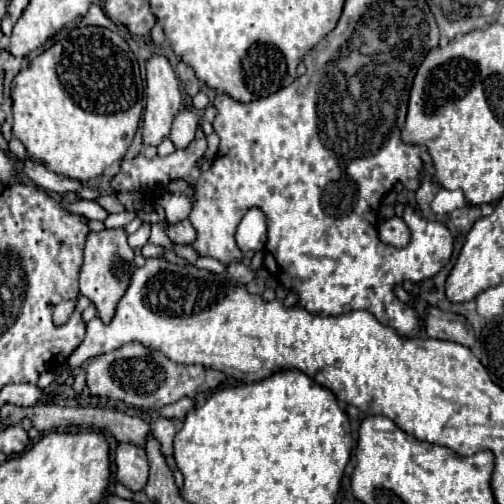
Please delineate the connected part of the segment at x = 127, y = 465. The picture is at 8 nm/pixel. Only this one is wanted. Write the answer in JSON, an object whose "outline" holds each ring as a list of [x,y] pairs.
{"outline":[[[119,444],[115,452],[117,480],[131,492],[141,492],[149,480],[149,458],[143,448]]]}

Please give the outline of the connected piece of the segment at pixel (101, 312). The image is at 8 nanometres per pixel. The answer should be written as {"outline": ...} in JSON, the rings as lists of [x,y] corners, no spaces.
{"outline":[[[105,228],[101,232],[89,232],[79,284],[81,284],[81,294],[85,294],[97,306],[97,316],[103,322],[109,322],[109,318],[113,318],[113,310],[121,300],[121,294],[125,294],[125,286],[129,286],[133,270],[135,270],[133,248],[127,244],[127,234],[123,228],[113,228],[113,230]]]}

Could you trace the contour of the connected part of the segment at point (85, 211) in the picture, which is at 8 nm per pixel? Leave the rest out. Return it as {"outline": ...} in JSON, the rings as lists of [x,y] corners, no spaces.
{"outline":[[[79,200],[65,207],[69,212],[85,216],[90,220],[104,221],[108,212],[99,204],[89,200]]]}

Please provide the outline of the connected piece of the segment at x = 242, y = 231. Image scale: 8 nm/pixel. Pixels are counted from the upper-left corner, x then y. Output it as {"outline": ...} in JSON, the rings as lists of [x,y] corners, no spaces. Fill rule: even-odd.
{"outline":[[[249,210],[237,226],[235,240],[243,254],[249,250],[263,250],[267,240],[265,214],[261,214],[261,210]]]}

